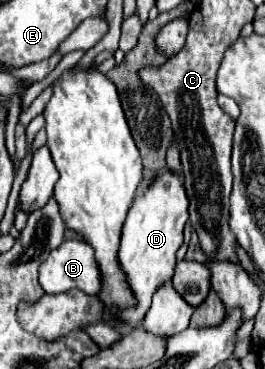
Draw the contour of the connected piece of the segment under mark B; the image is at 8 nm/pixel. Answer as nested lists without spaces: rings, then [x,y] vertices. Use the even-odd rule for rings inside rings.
[[[80,239],[62,241],[62,245],[52,249],[50,255],[42,261],[42,265],[40,265],[40,285],[46,293],[64,293],[64,291],[70,291],[70,289],[80,289],[88,295],[96,295],[102,287],[102,279],[100,279],[100,269],[94,261],[94,249]]]

